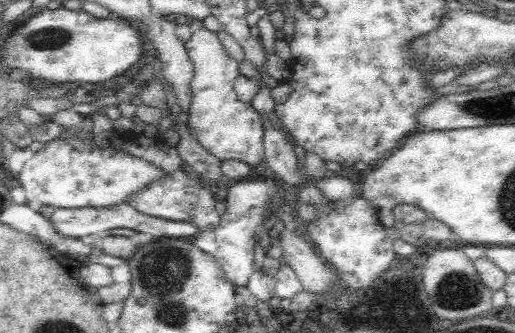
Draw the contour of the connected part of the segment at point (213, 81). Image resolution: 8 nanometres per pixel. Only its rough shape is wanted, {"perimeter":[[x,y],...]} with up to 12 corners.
{"perimeter":[[193,30],[186,126],[221,161],[264,161],[263,115],[236,98],[240,63]]}

